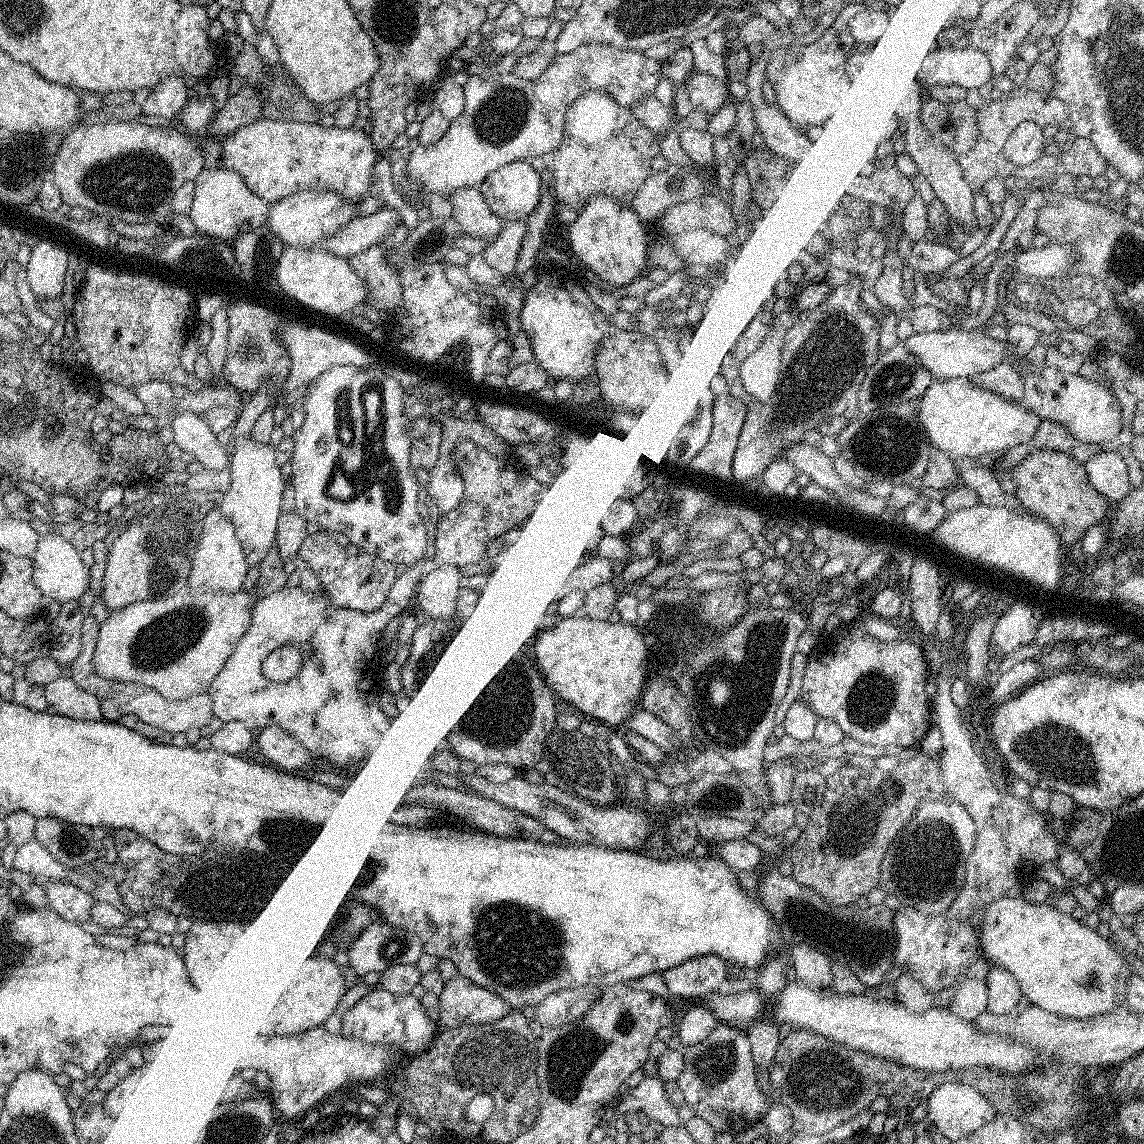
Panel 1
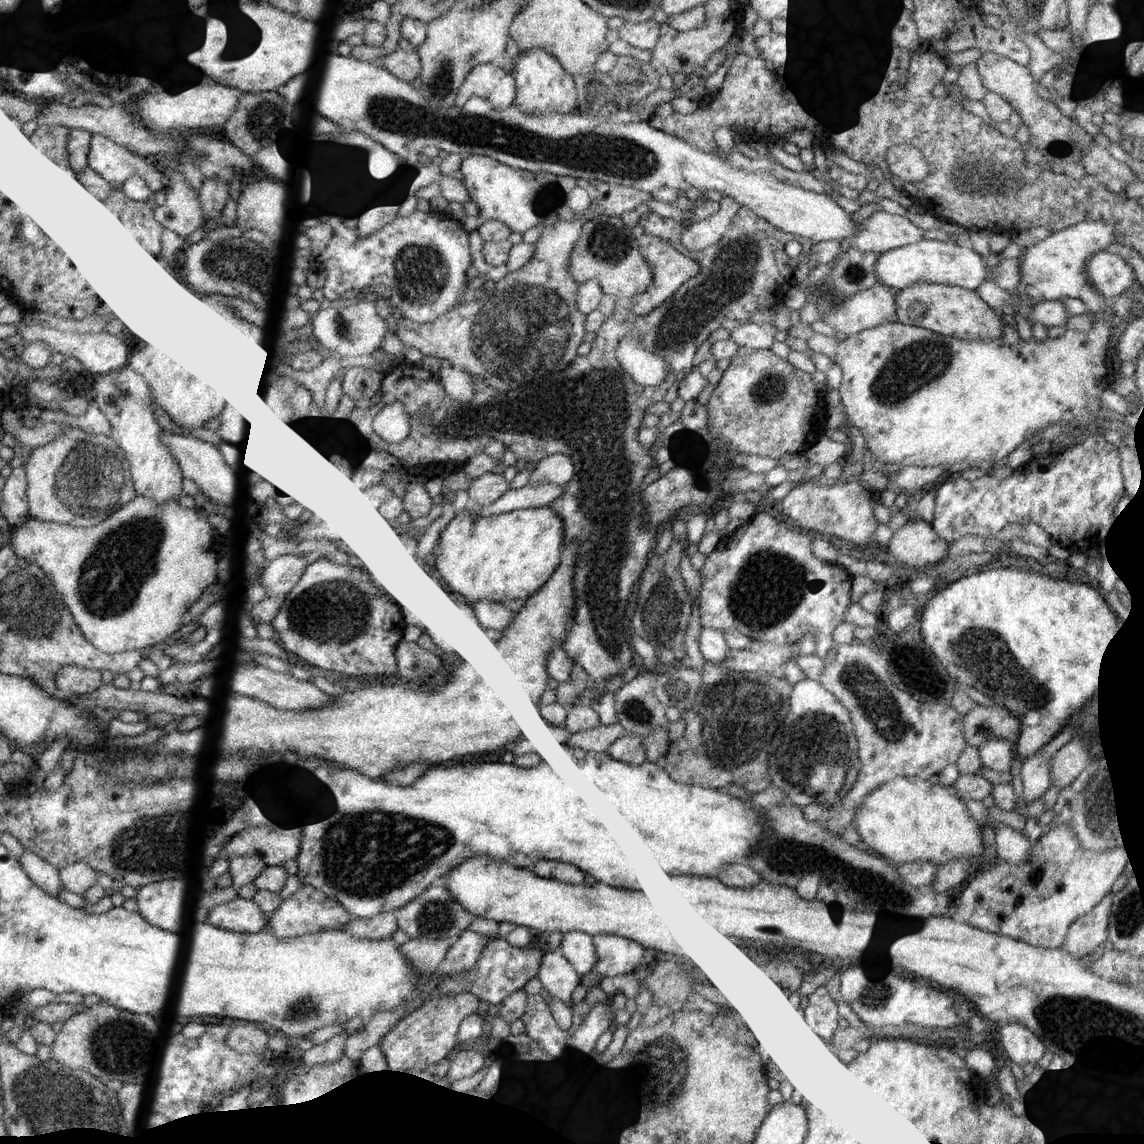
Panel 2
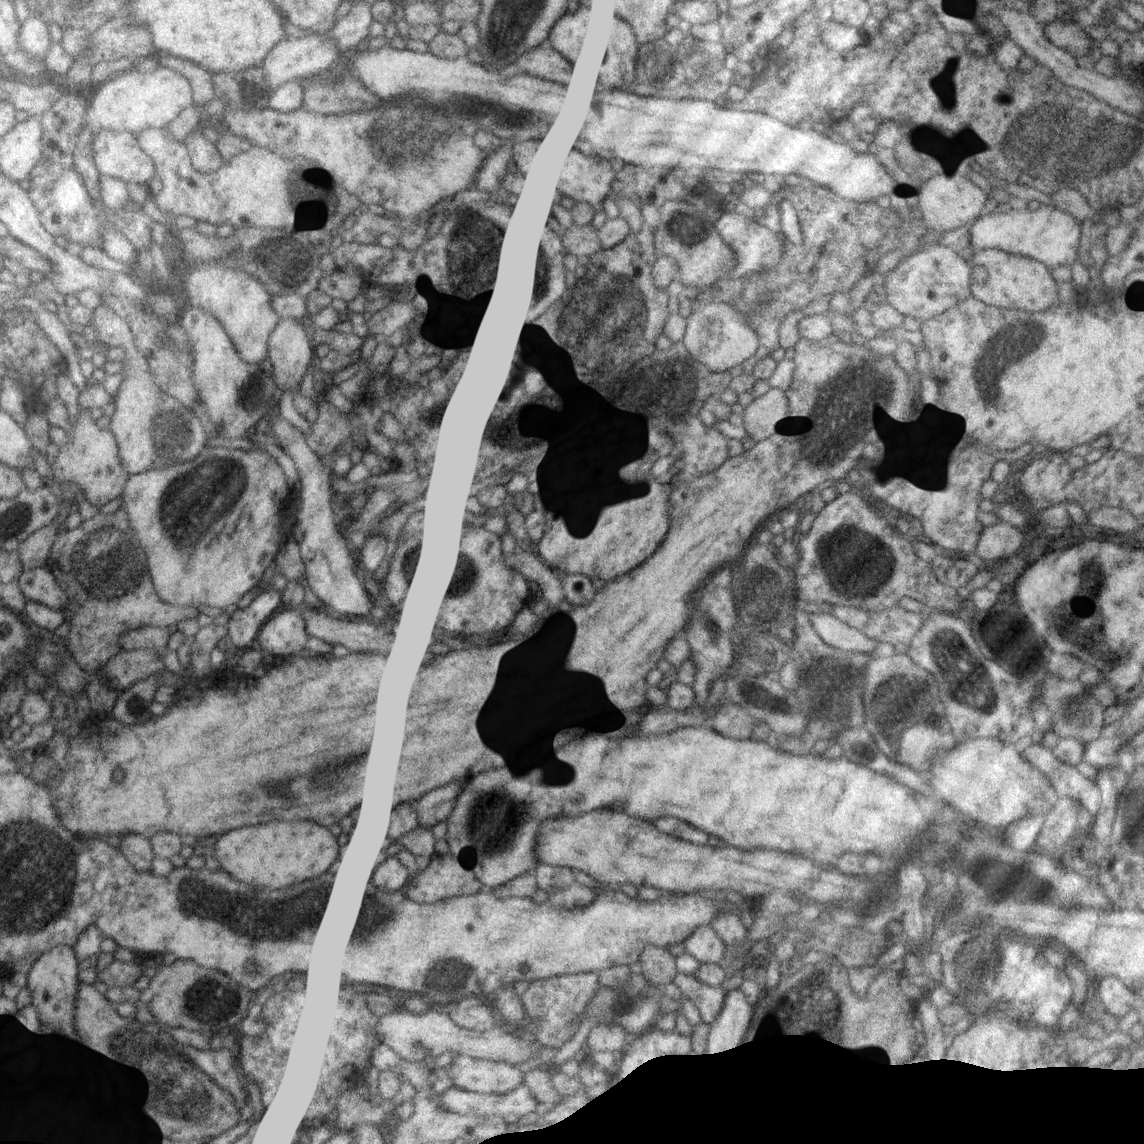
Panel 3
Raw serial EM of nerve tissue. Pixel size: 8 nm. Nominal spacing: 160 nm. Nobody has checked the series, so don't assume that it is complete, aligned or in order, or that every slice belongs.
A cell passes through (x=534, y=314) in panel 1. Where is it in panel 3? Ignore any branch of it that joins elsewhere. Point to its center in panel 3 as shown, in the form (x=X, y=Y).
(x=587, y=181)

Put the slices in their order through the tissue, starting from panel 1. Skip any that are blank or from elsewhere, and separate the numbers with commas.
1, 2, 3

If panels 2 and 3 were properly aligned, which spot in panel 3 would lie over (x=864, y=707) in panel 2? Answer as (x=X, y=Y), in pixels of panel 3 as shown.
(x=954, y=678)

